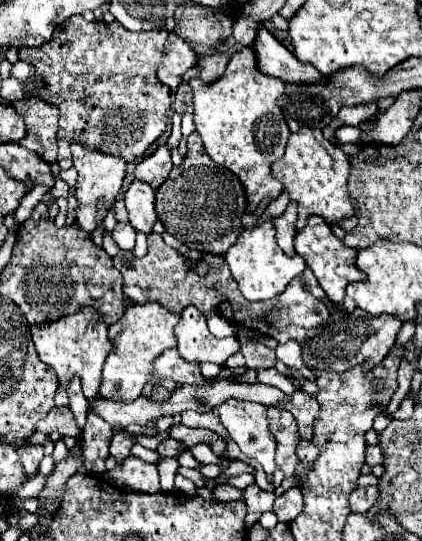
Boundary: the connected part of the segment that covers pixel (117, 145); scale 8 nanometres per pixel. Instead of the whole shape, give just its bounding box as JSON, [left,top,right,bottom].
[18,16,172,168]

